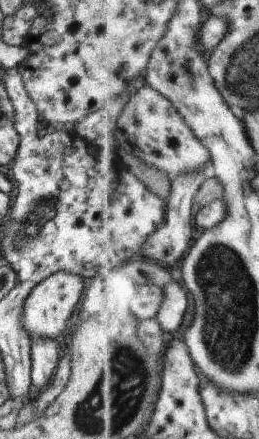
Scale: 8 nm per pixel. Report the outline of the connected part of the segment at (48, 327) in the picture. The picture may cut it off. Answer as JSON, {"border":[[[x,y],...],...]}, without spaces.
{"border":[[[55,272],[37,284],[27,296],[21,314],[21,322],[27,335],[51,340],[59,338],[67,330],[69,320],[74,317],[73,313],[83,299],[85,288],[87,288],[86,279],[71,272]]]}

